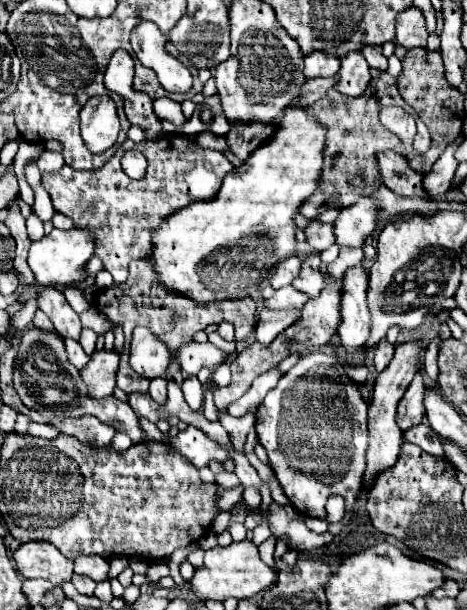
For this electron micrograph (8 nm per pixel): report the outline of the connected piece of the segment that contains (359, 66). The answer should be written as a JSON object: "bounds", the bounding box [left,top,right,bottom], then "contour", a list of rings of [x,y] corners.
{"bounds":[338,51,372,97],"contour":[[[350,51],[350,55],[342,57],[342,67],[340,67],[340,83],[338,91],[358,97],[366,91],[368,83],[372,81],[370,67],[360,51]]]}

